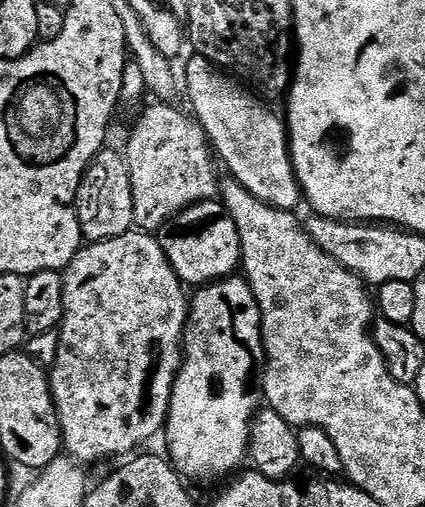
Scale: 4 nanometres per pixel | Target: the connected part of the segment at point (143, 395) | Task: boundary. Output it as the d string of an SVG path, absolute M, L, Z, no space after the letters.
M133 229L125 233L125 235L119 235L113 239L103 239L100 243L88 243L87 245L81 246L80 251L74 257L74 261L70 261L70 265L64 268L64 288L62 289L62 305L64 306L64 316L60 322L58 328L58 338L60 344L58 345L58 353L56 354L56 360L54 365L50 369L50 382L52 385L52 400L56 406L56 416L60 422L60 437L62 440L62 447L65 452L69 451L71 458L75 460L77 464L89 465L88 463L96 463L99 459L112 459L115 455L124 455L127 451L132 451L135 447L143 445L147 439L152 439L161 434L164 420L168 415L168 405L170 403L170 393L172 392L172 385L176 380L176 374L180 371L180 357L182 354L182 338L184 335L184 325L188 320L188 304L190 302L189 296L184 296L185 288L182 286L181 281L177 278L176 274L172 272L172 267L169 266L168 262L164 257L164 250L160 248L159 238L153 237L151 234L145 233L139 229Z

